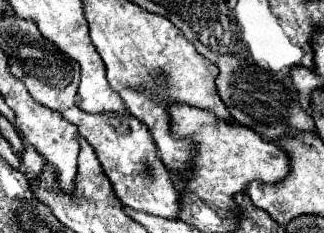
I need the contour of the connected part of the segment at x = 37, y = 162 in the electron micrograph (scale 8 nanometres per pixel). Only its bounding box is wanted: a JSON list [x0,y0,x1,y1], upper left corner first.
[22,143,44,179]

